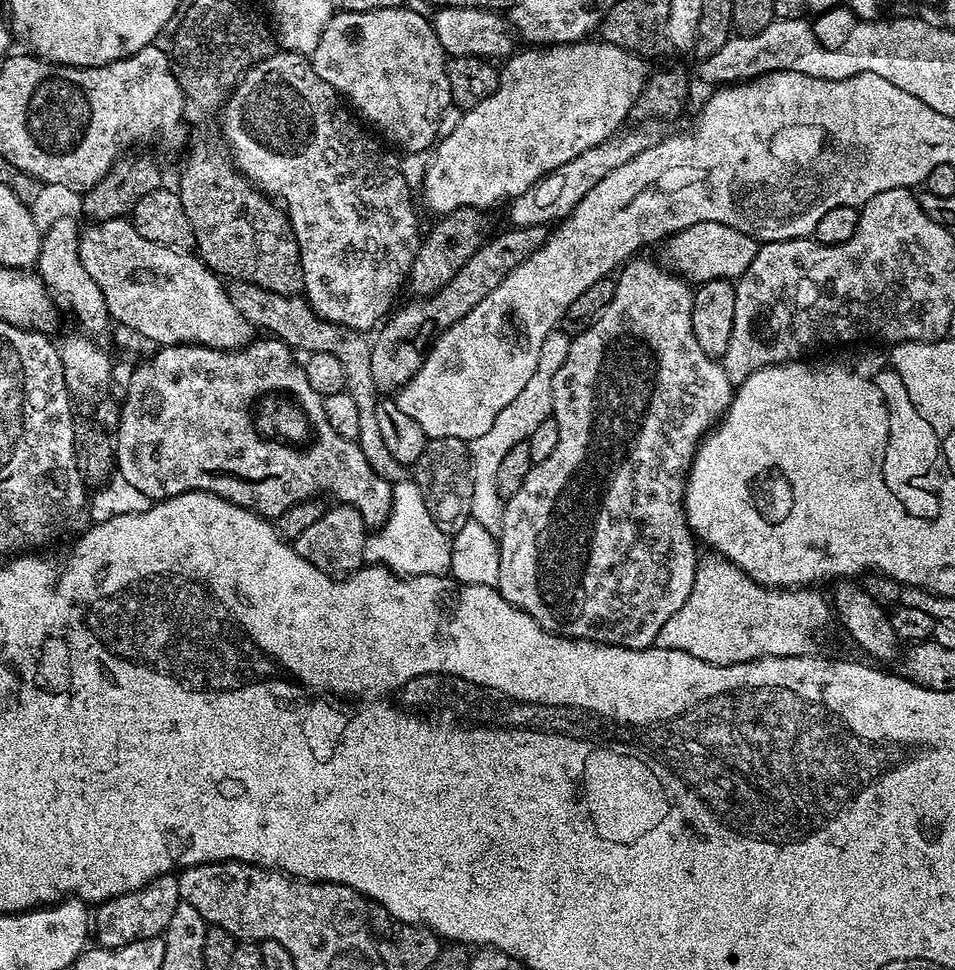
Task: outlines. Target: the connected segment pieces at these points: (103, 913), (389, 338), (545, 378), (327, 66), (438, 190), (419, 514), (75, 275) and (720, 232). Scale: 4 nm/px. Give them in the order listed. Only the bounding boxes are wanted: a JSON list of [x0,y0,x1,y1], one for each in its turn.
[[94,874,181,948],[370,224,550,394],[466,330,572,533],[310,6,452,153],[422,38,650,214],[363,478,451,576],[38,216,110,332],[664,222,758,286]]

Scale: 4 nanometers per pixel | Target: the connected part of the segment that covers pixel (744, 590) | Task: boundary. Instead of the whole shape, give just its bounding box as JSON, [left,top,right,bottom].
[655,554,834,664]

